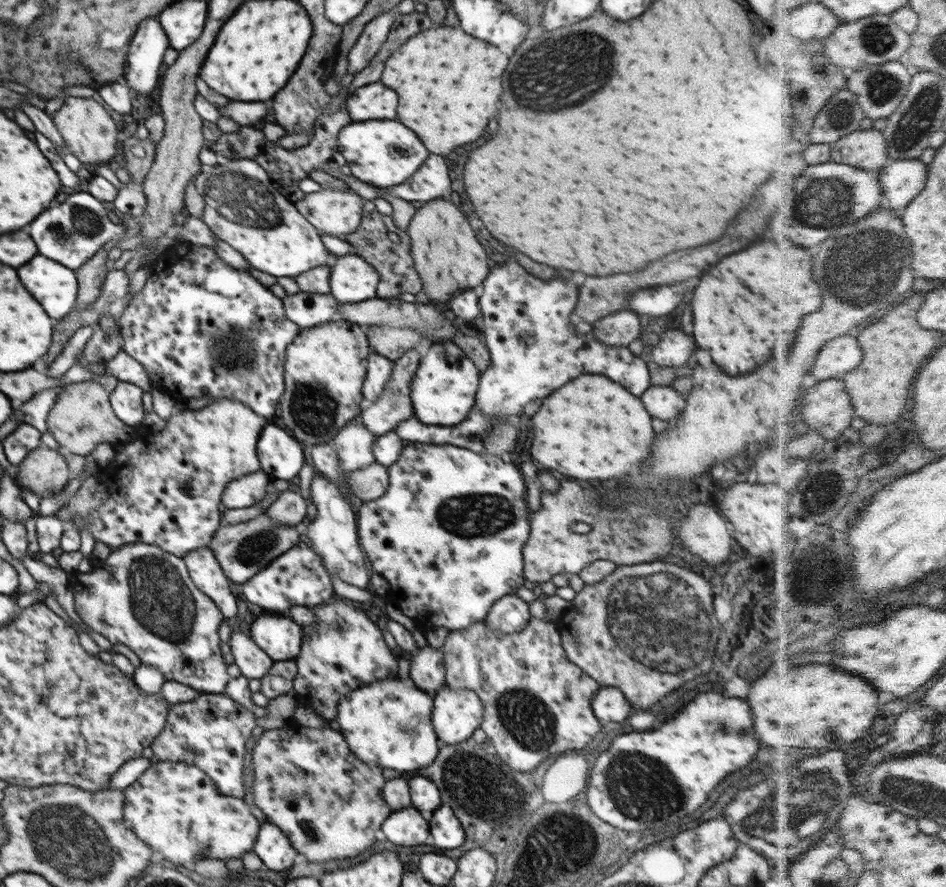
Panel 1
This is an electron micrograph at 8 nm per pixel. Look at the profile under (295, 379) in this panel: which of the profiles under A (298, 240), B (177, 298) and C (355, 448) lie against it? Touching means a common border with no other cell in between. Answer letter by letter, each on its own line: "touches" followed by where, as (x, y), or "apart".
A: apart
B: touches (284, 369)
C: touches (344, 425)

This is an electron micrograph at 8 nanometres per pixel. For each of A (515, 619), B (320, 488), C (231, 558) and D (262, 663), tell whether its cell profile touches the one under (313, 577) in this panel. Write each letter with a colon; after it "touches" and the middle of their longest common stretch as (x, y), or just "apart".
A: apart
B: touches (322, 561)
C: touches (271, 561)
D: apart

